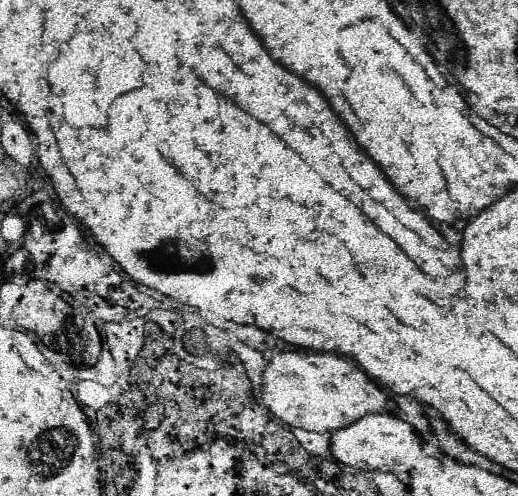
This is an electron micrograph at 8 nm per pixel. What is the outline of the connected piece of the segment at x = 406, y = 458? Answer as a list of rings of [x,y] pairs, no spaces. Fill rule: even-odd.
[[[372,410],[372,414],[362,414],[356,422],[340,426],[340,430],[332,432],[328,448],[337,463],[360,470],[412,472],[428,460],[416,434],[412,432],[412,426],[386,410]]]

